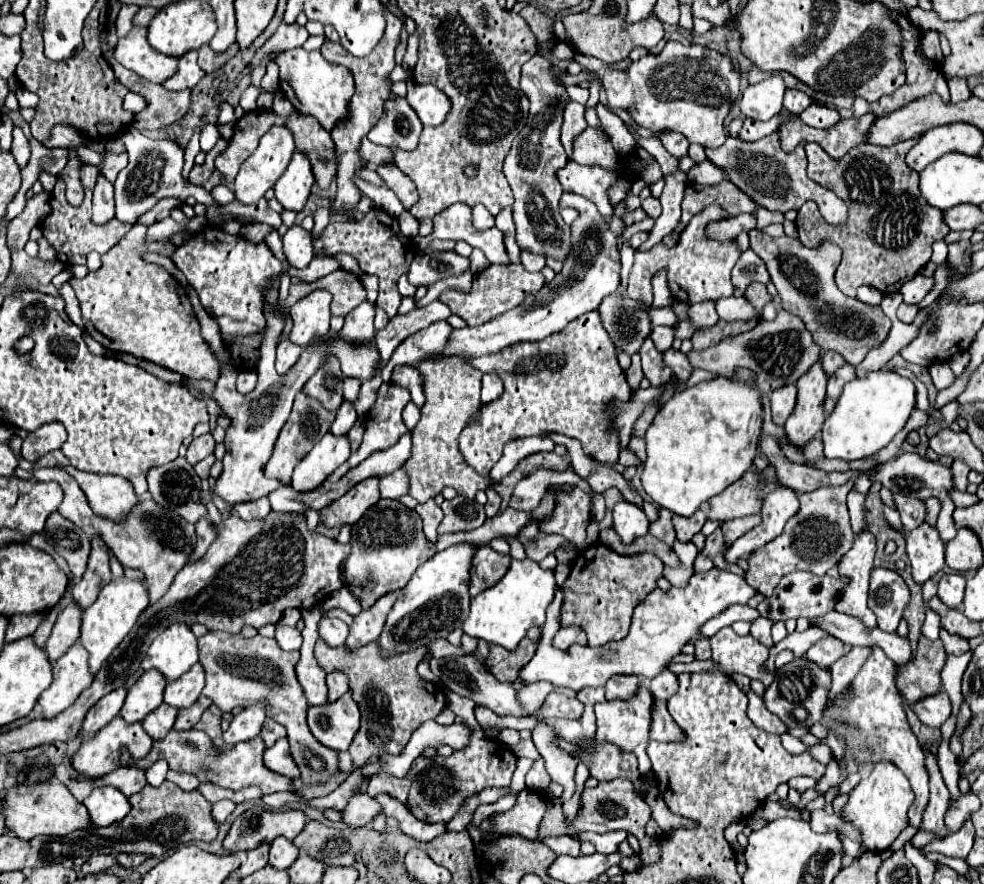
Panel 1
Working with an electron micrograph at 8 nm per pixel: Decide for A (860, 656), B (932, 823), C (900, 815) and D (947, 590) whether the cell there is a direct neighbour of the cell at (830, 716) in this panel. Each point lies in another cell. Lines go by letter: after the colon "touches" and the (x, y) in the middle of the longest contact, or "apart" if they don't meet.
A: touches (860, 667)
B: touches (929, 788)
C: touches (906, 778)
D: apart

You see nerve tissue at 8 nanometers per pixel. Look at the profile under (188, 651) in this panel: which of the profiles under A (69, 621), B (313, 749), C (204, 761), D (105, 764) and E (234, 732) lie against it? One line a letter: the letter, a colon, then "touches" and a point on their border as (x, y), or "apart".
A: apart
B: touches (197, 649)
C: apart
D: apart
E: apart

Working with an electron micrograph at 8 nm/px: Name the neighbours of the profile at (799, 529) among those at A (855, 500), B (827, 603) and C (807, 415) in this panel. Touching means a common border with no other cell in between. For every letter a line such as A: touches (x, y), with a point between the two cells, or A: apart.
A: touches (849, 512)
B: touches (791, 572)
C: apart

